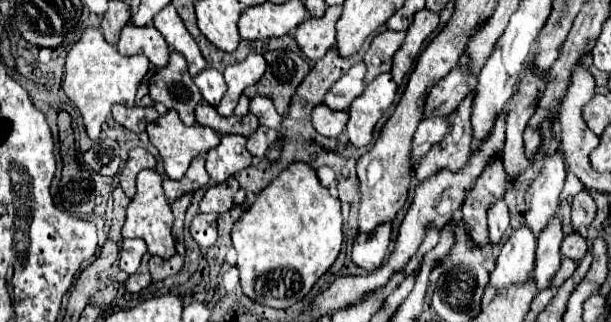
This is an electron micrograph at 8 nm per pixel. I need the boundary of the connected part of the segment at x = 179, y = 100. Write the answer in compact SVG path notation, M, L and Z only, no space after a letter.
M171 52L167 66L157 68L149 80L149 96L153 102L163 102L167 108L177 110L183 124L195 124L195 106L203 100L199 88L187 72L183 54Z

